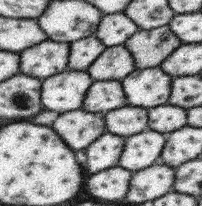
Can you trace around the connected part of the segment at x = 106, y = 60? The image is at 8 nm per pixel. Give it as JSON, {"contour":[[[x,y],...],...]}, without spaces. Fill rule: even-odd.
{"contour":[[[123,45],[106,47],[95,61],[86,69],[95,81],[121,81],[133,71],[133,58]]]}

